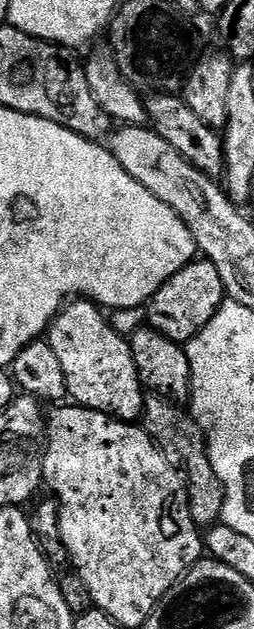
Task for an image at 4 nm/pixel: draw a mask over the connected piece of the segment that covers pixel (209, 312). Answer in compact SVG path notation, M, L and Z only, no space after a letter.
M203 258L193 259L192 263L186 265L182 270L178 270L178 274L174 274L168 279L148 301L146 305L147 327L161 332L175 344L187 345L188 341L193 340L202 331L206 322L210 322L210 318L214 318L214 314L218 314L225 299L222 274L218 272L218 266L214 266L214 262Z

